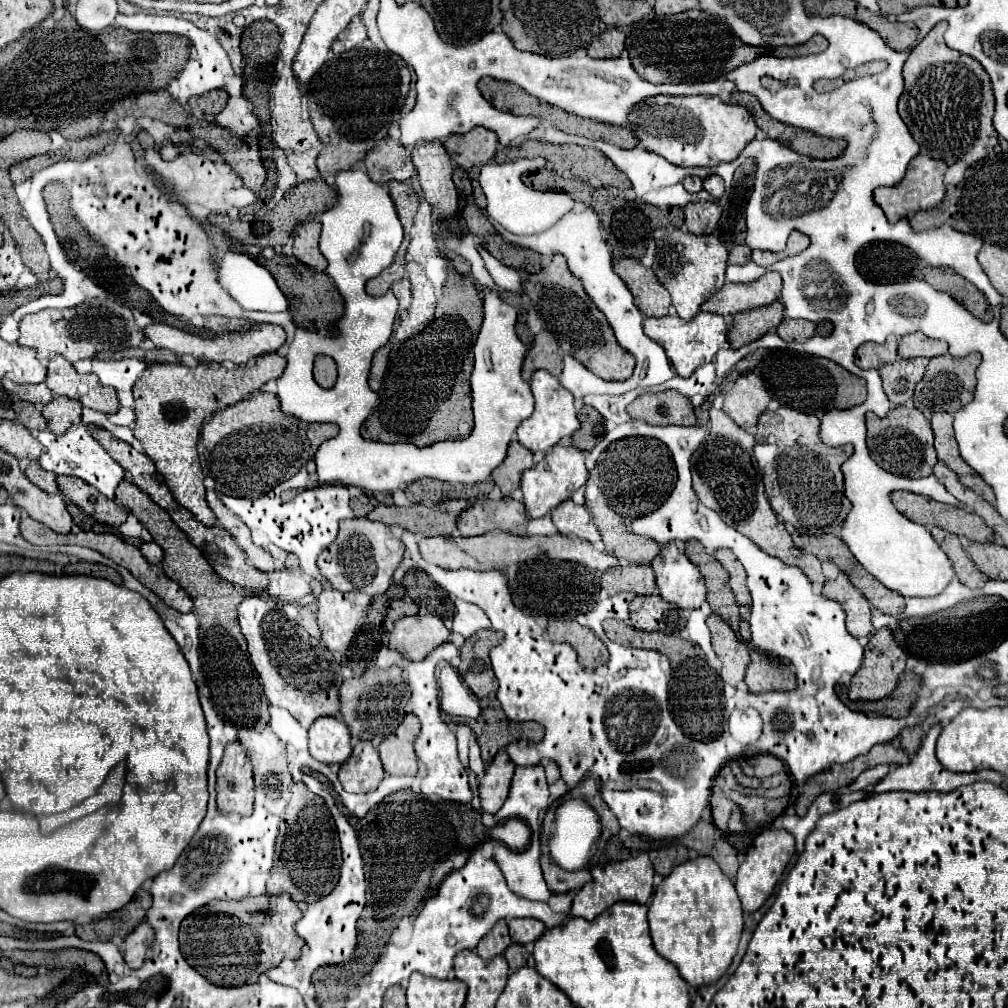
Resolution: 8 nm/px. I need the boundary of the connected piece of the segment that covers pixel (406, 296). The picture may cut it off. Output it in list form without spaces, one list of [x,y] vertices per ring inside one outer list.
[[[406,279],[394,283],[394,297],[400,301],[400,311],[410,307],[410,283]]]

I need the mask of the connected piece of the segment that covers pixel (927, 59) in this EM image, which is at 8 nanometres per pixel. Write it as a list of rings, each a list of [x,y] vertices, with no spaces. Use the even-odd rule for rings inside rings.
[[[940,21],[918,43],[904,65],[904,93],[898,101],[898,113],[908,125],[912,137],[930,157],[942,159],[948,165],[964,161],[974,165],[984,159],[998,143],[998,133],[992,125],[994,95],[990,77],[984,67],[970,55],[950,49],[944,41],[946,21]]]

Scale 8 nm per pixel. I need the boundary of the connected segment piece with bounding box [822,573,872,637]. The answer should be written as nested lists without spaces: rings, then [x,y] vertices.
[[[840,573],[834,581],[826,581],[822,595],[834,599],[846,611],[846,627],[854,637],[864,637],[872,633],[870,623],[870,601],[850,583],[846,573]]]

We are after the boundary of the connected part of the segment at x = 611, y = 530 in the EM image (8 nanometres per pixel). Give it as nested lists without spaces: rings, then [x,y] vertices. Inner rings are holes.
[[[596,467],[590,471],[590,477],[586,481],[586,505],[594,517],[594,523],[596,527],[600,529],[602,533],[602,541],[606,545],[606,551],[618,559],[624,559],[624,561],[630,561],[630,563],[652,563],[656,559],[656,553],[660,553],[660,545],[648,537],[640,537],[640,535],[634,535],[628,531],[624,519],[610,509],[610,505],[606,503],[606,497],[604,497],[604,491],[600,487],[600,475],[596,473]]]

